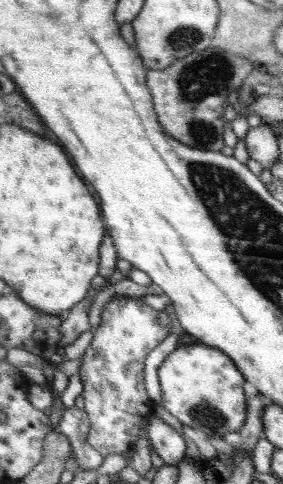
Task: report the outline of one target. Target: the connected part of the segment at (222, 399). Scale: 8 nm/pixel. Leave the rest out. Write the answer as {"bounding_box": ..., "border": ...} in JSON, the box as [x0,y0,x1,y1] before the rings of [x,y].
{"bounding_box":[158,342,245,437],"border":[[[201,342],[177,346],[159,366],[158,376],[163,401],[161,405],[183,426],[209,437],[225,437],[238,432],[245,421],[245,377],[234,359],[222,350]]]}

